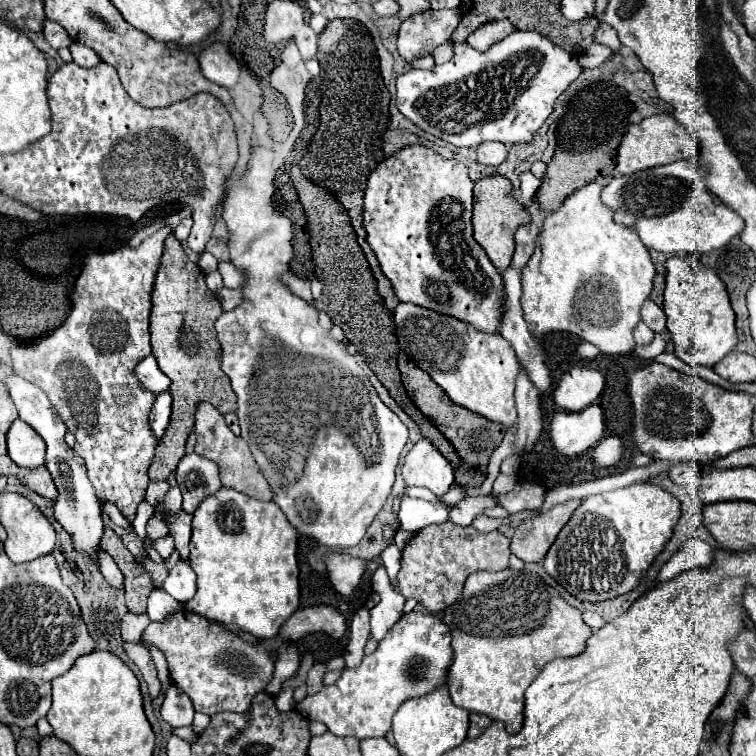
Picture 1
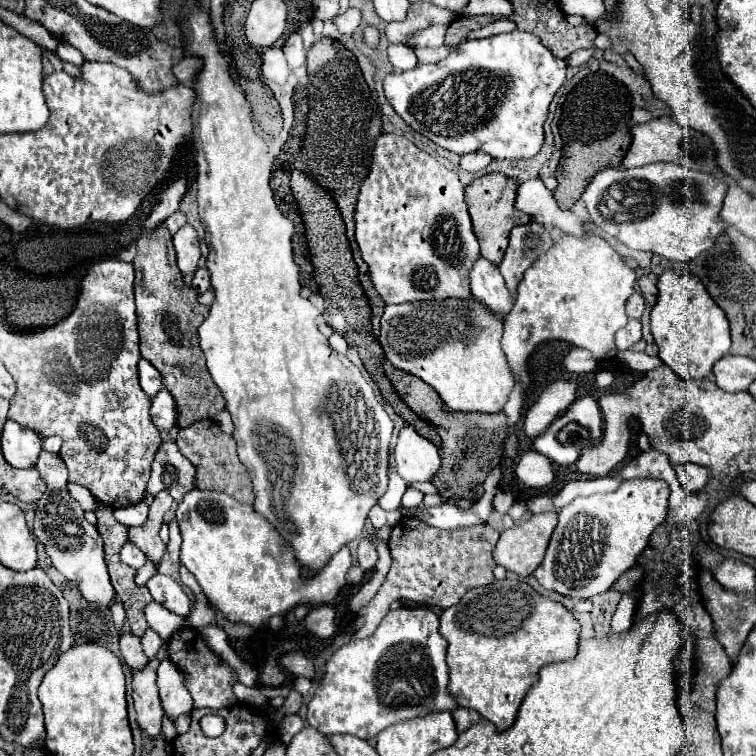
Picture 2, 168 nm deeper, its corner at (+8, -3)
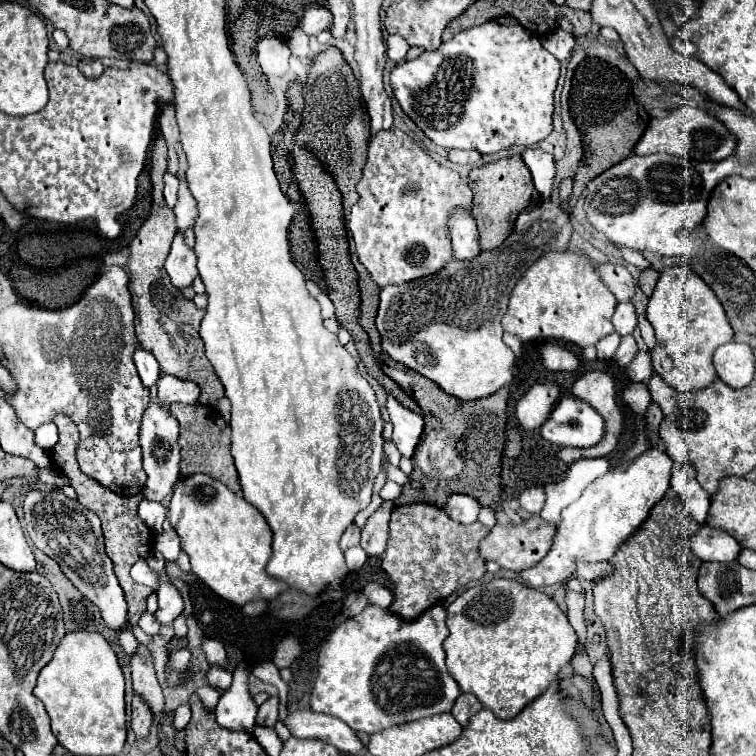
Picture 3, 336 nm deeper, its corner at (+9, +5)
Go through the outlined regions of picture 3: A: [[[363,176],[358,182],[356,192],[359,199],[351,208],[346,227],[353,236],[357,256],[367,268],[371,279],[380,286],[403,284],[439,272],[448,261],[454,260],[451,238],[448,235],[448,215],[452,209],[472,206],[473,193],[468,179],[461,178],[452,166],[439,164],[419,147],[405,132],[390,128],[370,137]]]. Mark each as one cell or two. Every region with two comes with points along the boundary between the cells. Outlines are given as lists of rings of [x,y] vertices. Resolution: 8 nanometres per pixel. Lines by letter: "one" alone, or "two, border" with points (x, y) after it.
A: one

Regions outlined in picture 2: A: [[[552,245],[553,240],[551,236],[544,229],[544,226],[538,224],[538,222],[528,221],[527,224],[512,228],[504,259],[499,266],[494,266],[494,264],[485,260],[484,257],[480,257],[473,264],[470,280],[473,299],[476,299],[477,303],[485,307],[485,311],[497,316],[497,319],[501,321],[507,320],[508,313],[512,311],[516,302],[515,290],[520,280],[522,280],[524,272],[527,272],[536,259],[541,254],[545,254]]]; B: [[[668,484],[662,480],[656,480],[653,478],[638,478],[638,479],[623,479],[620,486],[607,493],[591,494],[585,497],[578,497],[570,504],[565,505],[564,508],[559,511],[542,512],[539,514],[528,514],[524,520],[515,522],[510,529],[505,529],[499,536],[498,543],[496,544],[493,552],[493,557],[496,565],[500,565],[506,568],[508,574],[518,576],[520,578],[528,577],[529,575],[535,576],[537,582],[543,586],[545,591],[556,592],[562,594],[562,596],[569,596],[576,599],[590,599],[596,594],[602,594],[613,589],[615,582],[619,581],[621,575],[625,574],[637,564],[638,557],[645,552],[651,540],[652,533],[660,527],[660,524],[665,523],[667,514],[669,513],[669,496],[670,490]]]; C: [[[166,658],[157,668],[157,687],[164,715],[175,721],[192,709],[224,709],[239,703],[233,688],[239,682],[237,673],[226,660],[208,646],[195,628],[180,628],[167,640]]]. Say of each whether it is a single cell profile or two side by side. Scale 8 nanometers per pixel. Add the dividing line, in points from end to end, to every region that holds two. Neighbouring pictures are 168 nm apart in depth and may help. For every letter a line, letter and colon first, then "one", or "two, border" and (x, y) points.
A: two, border (499, 266), (498, 268), (505, 285), (514, 293)
B: two, border (558, 511), (557, 522), (548, 540), (544, 557), (533, 573)
C: two, border (167, 656), (182, 676), (184, 687), (192, 698), (193, 708)

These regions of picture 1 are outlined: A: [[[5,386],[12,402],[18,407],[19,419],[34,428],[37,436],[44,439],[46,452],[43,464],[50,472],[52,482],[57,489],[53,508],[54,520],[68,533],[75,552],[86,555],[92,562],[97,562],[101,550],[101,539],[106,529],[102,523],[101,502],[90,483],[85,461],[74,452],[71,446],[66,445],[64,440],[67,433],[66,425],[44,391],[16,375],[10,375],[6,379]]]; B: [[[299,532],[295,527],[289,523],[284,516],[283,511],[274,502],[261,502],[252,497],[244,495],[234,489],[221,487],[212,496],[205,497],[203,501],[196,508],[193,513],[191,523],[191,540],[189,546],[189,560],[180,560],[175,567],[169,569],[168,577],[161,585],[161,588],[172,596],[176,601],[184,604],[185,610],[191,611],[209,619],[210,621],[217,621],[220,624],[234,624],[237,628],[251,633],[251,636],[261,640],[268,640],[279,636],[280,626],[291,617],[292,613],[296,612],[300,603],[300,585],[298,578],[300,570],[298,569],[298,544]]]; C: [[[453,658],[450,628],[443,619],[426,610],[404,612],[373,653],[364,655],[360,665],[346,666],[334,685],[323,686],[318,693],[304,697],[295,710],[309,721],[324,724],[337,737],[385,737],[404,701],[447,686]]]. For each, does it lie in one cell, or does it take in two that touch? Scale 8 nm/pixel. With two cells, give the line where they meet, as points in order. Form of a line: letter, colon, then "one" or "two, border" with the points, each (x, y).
A: one
B: two, border (189, 560), (196, 578), (196, 590), (193, 596), (184, 604)
C: one

